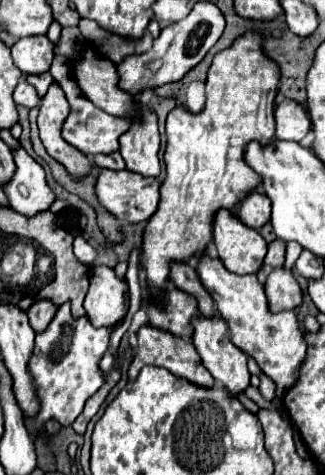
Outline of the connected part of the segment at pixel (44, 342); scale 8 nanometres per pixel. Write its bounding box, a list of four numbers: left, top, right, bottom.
[26,303,110,437]

